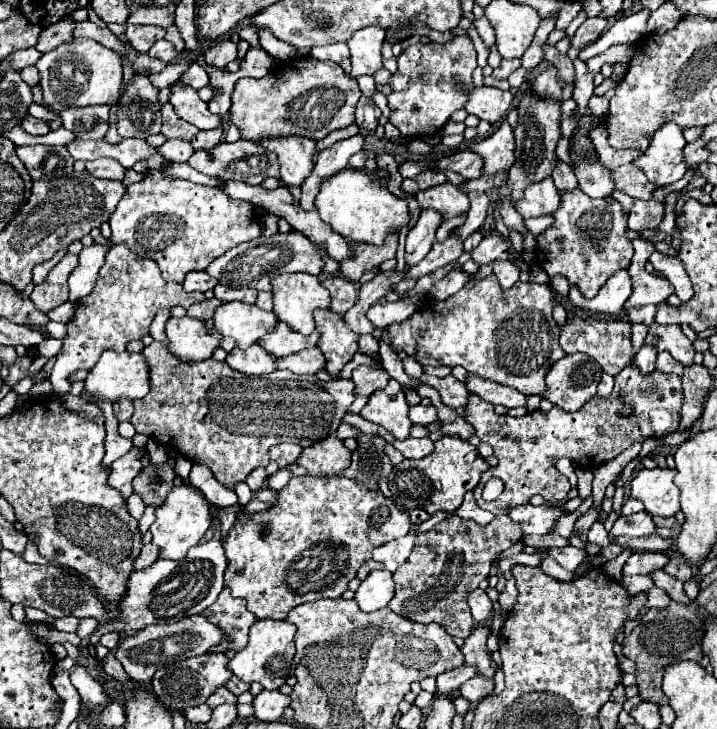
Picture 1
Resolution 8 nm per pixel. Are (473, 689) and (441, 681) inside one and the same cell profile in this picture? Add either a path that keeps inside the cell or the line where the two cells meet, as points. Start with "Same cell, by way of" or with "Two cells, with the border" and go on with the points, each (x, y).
Two cells, with the border (458, 694), (460, 686), (464, 684), (464, 682), (471, 680), (473, 677), (476, 677), (477, 675)

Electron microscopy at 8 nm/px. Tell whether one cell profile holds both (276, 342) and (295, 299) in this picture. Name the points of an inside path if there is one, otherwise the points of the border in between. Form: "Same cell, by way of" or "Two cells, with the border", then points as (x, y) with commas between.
Two cells, with the border (279, 322), (285, 322), (290, 328), (306, 336), (312, 334), (315, 329)

